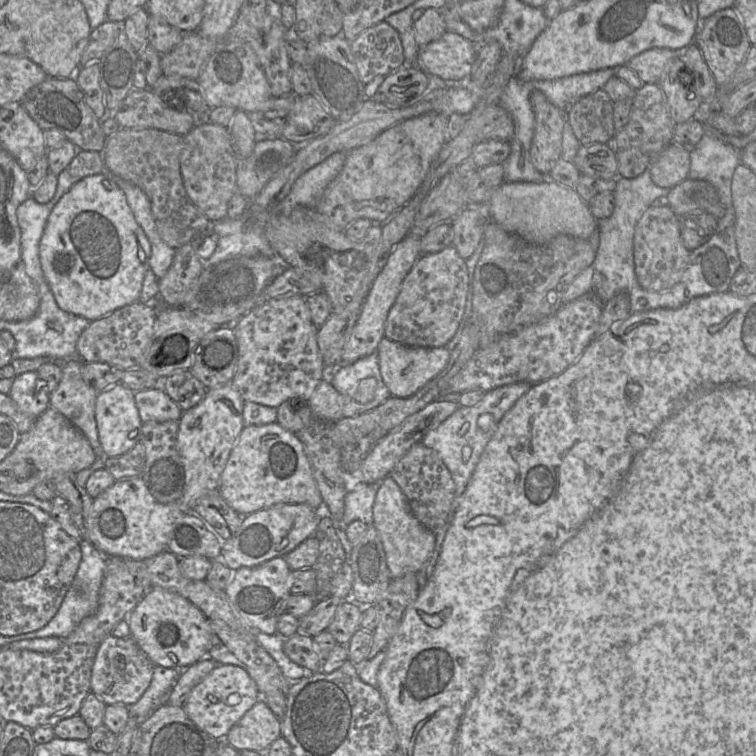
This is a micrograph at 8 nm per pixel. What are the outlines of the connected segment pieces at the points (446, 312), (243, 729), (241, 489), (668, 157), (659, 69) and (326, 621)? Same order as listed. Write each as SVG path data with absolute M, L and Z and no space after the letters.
M453 246L422 254L405 276L389 310L384 336L407 346L442 347L455 334L464 314L468 293L465 260Z
M260 699L232 726L224 740L238 751L265 753L281 736L281 720Z
M278 422L243 428L221 474L219 492L239 515L282 503L306 504L313 509L322 503L302 442Z
M670 143L651 163L650 176L659 187L671 189L688 178L690 152Z
M651 48L632 57L625 65L637 74L642 83L658 84L668 63L679 52L668 48Z
M329 596L316 602L315 606L304 616L298 619L299 626L297 633L301 635L315 636L325 631L333 620L337 607L342 599Z

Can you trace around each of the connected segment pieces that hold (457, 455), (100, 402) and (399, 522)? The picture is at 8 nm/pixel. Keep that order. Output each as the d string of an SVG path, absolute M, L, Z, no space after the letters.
M515 382L487 391L475 405L459 406L449 417L436 428L427 432L421 439L425 446L438 454L451 474L455 484L454 506L460 503L473 470L486 444L495 433L501 418L531 386L527 382Z
M117 383L98 393L95 417L99 441L108 457L117 457L130 451L142 440L142 420L136 406L135 392L122 383Z
M390 476L382 479L376 493L373 504L373 525L380 535L391 578L418 572L434 551L436 535L414 517L404 493Z

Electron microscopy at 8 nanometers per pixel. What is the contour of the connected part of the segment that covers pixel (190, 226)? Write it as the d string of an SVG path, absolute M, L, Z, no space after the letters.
M120 128L106 138L102 157L105 170L142 189L151 203L151 211L161 239L178 249L211 228L210 221L188 197L180 170L183 136L146 128Z

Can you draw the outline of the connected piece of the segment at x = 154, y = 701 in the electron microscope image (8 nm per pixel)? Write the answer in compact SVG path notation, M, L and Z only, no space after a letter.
M155 666L150 686L133 705L128 706L129 715L134 716L139 724L153 711L167 704L172 688L183 669Z

